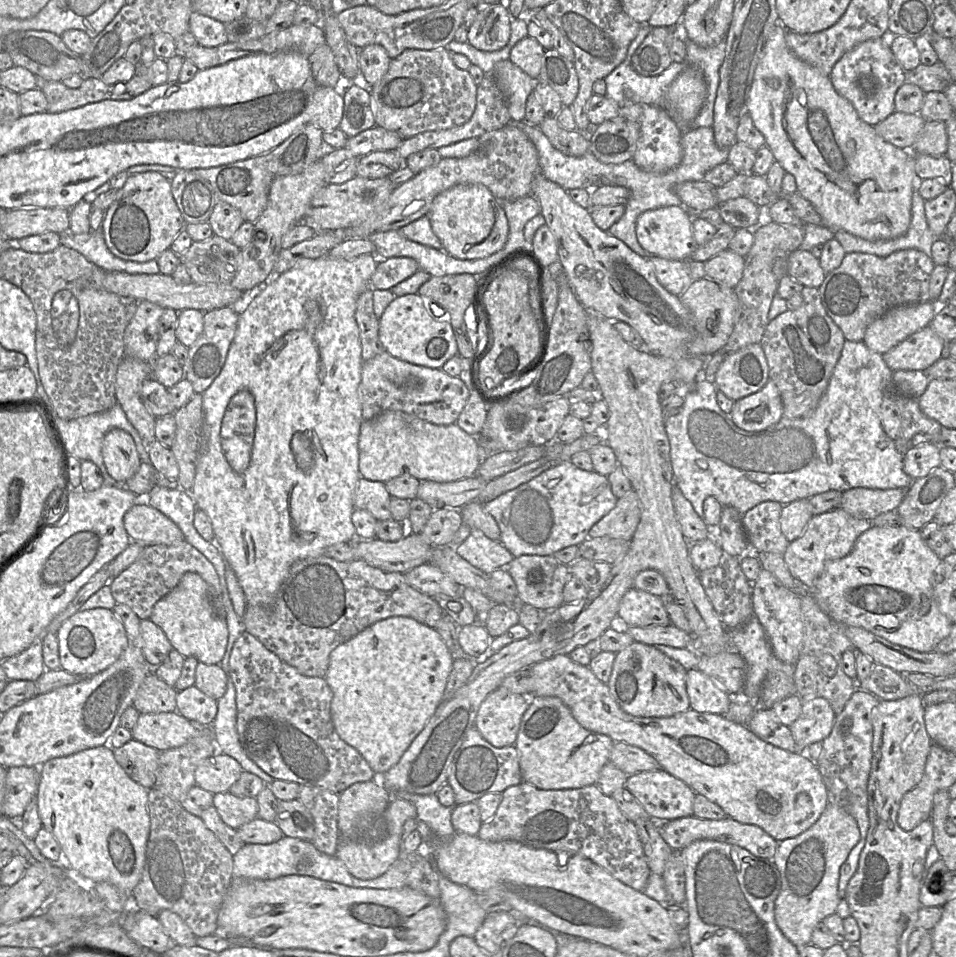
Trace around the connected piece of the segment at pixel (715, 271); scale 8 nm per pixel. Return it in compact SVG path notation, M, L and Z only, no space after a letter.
M727 249L704 262L705 277L734 289L742 277L744 264L745 257Z

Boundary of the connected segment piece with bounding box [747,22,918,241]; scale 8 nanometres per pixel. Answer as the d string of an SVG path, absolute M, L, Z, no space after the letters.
M779 22L774 26L763 47L749 90L747 113L750 115L755 127L764 136L765 145L771 150L774 160L783 167L785 172L794 176L797 192L813 205L821 217L823 226L829 228L834 233L838 230L843 230L869 241L890 240L904 235L911 222L913 187L918 178L915 171L913 153L910 150L898 148L885 141L877 134L874 126L864 122L858 116L853 105L835 90L830 76L824 75L817 68L794 55L786 44L786 31L786 28Z

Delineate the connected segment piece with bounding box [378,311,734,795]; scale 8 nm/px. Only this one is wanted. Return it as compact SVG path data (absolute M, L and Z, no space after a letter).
M588 311L587 326L590 340L591 371L599 384L602 399L607 403L610 412L609 420L604 428L604 442L612 448L619 465L629 477L632 489L637 493L640 502L640 521L630 540L630 547L627 553L612 565L612 570L606 582L599 589L590 590L582 600L562 604L551 611L543 612L541 624L529 637L514 641L494 654L490 651L481 660L477 661L474 671L467 682L454 694L445 696L424 729L412 741L398 763L382 775L379 775L379 782L391 793L436 794L447 783L449 767L456 752L466 739L469 730L475 726L478 710L485 698L501 686L507 676L557 655L569 655L575 648L585 646L590 641L599 639L607 629L619 624L617 614L620 601L624 594L633 587L637 574L643 570L654 569L660 572L665 578L669 590L684 609L692 630L690 635L693 636L689 649L698 652L698 654L707 655L734 651L729 630L724 626L719 615L714 610L703 589L698 571L690 560L690 543L681 532L672 501L673 474L670 443L665 430L658 390L665 382L677 383L677 364L670 358L635 349L622 338L614 328L613 323L597 313Z

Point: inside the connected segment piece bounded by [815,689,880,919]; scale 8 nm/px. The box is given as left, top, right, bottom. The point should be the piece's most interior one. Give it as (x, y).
(844, 764)

